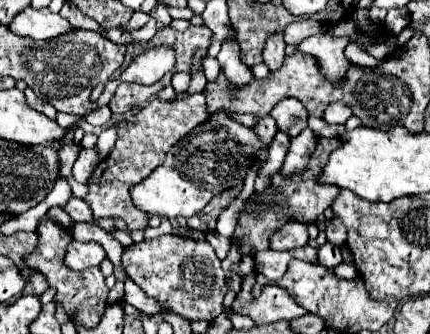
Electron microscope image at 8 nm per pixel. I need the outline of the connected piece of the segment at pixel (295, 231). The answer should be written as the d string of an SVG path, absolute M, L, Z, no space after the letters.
M287 222L285 226L281 226L281 230L277 230L273 234L273 238L269 240L271 250L293 250L293 248L301 248L307 244L307 226L299 224L299 222Z

